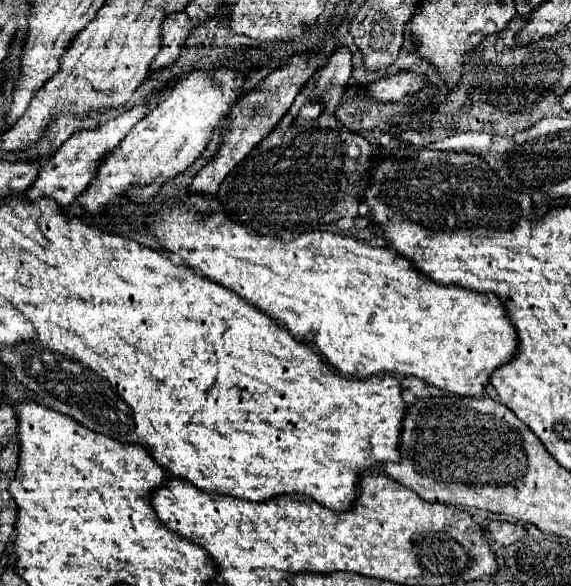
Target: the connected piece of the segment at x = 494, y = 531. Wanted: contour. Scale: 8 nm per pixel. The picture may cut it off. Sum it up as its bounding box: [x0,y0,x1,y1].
[483,520,525,544]

